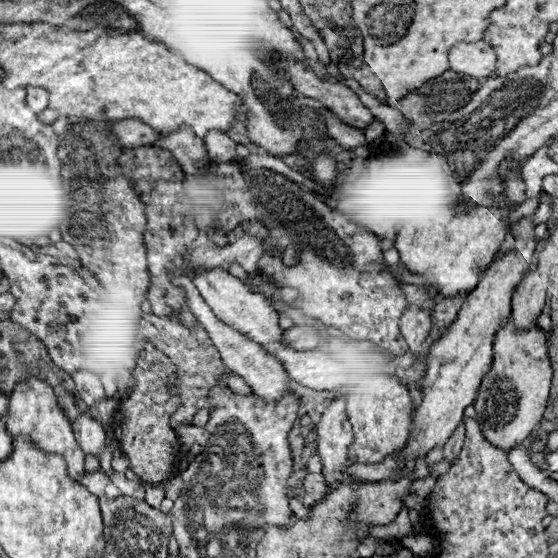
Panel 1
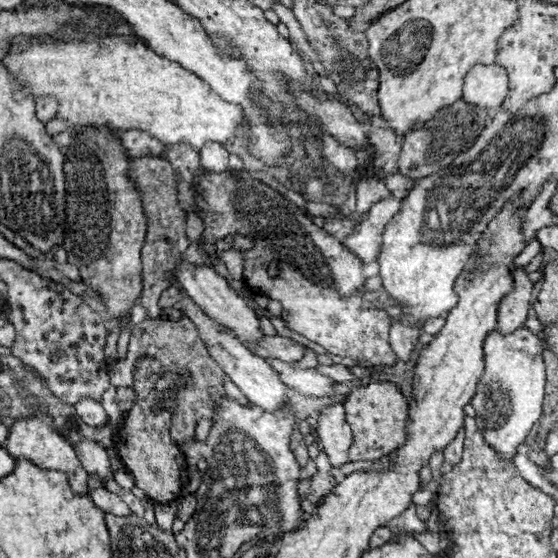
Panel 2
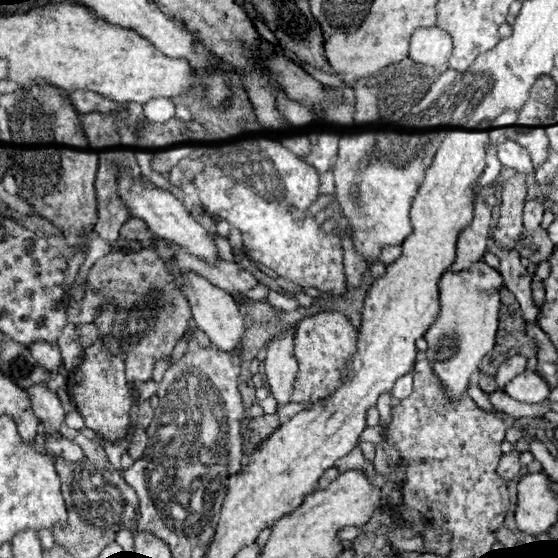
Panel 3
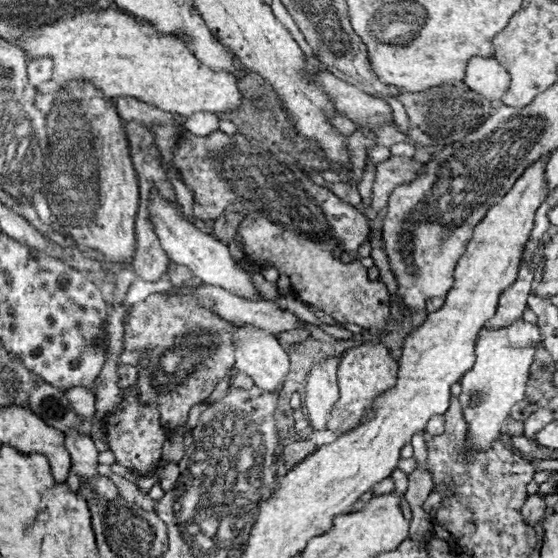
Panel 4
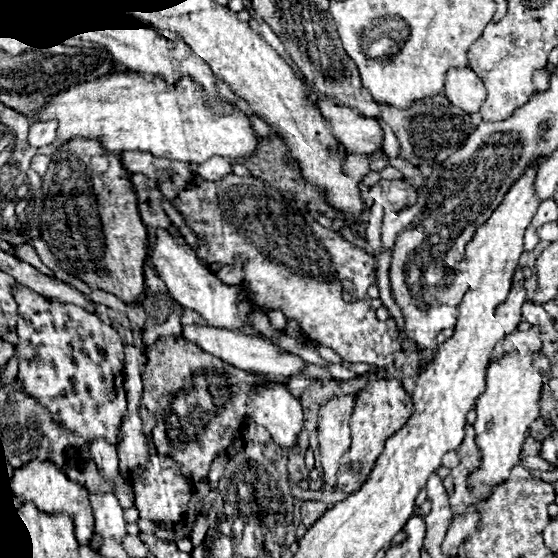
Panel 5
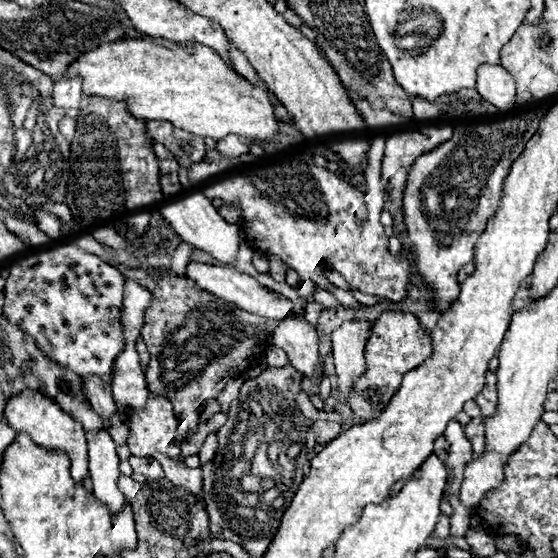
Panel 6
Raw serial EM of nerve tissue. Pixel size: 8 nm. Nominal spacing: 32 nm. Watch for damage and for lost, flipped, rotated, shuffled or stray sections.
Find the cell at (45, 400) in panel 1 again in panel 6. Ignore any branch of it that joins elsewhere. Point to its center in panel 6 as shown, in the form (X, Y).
(46, 424)

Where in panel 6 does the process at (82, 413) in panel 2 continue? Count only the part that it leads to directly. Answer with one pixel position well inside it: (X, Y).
(100, 398)

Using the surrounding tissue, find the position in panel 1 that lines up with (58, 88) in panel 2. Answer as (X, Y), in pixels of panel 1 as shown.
(51, 77)

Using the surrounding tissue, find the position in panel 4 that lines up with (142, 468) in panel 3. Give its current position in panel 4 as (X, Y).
(172, 501)

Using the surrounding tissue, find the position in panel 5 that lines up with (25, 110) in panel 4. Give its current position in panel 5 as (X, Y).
(23, 172)

